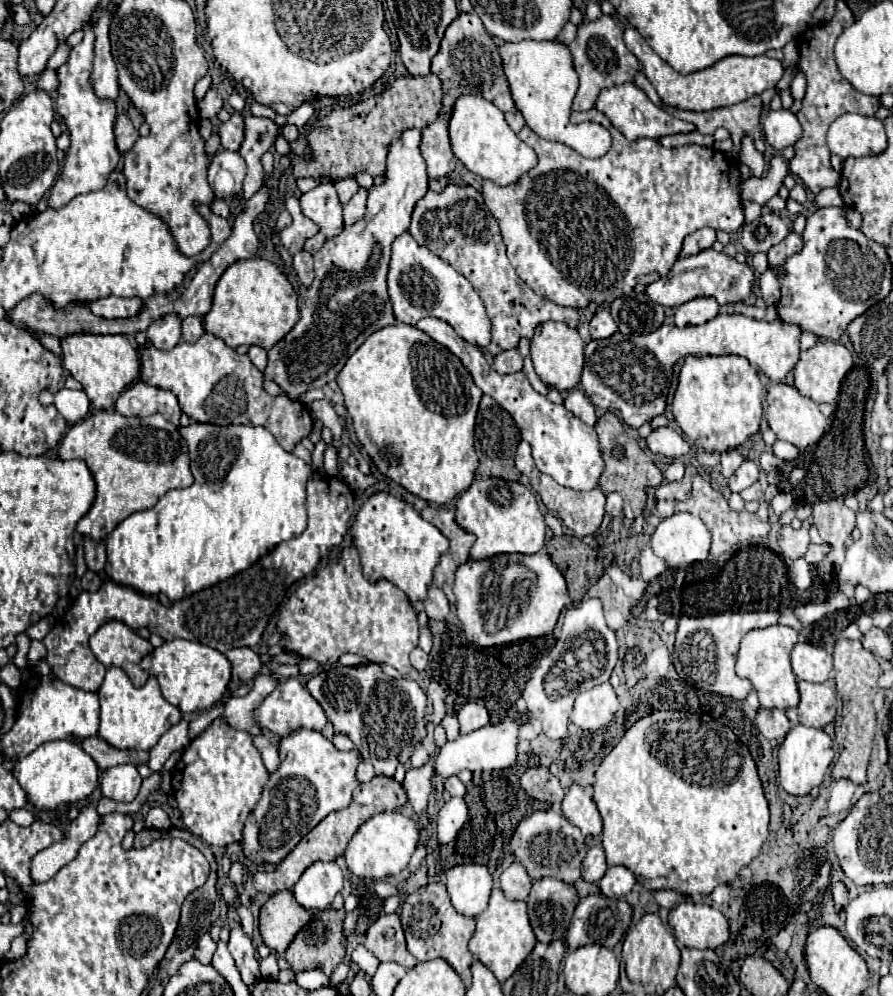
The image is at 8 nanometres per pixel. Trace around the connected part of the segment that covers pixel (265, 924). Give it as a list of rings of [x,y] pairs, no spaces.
[[[292,890],[276,892],[260,912],[260,934],[264,938],[264,944],[282,956],[290,940],[302,930],[308,920],[310,912],[296,902]]]

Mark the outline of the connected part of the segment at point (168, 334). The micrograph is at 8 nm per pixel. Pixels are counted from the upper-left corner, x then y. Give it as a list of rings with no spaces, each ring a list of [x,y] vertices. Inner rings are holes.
[[[174,314],[164,316],[158,322],[150,324],[150,328],[146,330],[148,342],[158,350],[172,350],[180,342],[180,336],[182,336],[180,326],[182,326],[182,322],[178,320],[178,316],[174,316]]]

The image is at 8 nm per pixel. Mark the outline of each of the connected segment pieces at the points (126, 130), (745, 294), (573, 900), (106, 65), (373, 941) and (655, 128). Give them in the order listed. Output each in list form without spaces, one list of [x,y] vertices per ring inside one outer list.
[[[118,116],[116,118],[116,126],[114,126],[114,136],[116,136],[118,150],[124,154],[124,152],[128,152],[136,144],[138,130],[132,126],[128,116]]]
[[[706,248],[694,256],[678,258],[670,270],[670,276],[648,284],[646,294],[650,296],[650,300],[666,308],[676,308],[698,296],[714,296],[718,304],[730,304],[748,300],[752,296],[752,286],[754,286],[754,272],[748,264],[740,264],[736,262],[736,258],[724,256],[714,248]]]
[[[550,876],[536,880],[528,896],[528,916],[536,938],[540,942],[562,940],[578,902],[574,884]]]
[[[100,10],[98,22],[94,26],[96,32],[96,58],[94,58],[94,70],[90,76],[92,90],[102,100],[116,100],[118,98],[118,74],[116,64],[110,54],[110,38],[108,38],[108,24],[110,16],[108,12]]]
[[[398,914],[380,916],[366,932],[364,946],[380,960],[380,962],[398,962],[406,968],[418,964],[418,960],[408,952],[404,932],[400,926]]]
[[[626,82],[622,86],[614,86],[614,88],[608,88],[606,92],[602,92],[596,108],[600,112],[604,112],[610,118],[610,122],[614,124],[614,128],[618,128],[628,140],[662,138],[668,134],[680,134],[680,132],[694,132],[696,130],[694,124],[678,120],[678,118],[670,116],[666,110],[654,106],[650,102],[650,98],[644,94],[644,90],[640,90],[634,82]]]

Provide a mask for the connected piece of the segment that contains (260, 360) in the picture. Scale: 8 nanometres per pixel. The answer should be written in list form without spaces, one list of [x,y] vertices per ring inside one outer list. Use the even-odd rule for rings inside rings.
[[[250,346],[248,356],[253,364],[256,364],[260,370],[264,370],[267,365],[267,351],[260,346]]]

